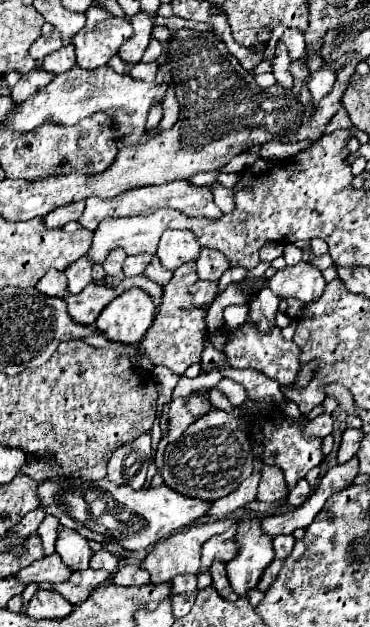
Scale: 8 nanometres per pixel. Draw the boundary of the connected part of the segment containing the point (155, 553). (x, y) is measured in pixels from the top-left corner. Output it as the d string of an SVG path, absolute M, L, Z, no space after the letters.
M212 520L212 522L200 522L200 524L192 524L188 526L188 530L176 532L170 538L158 542L154 546L154 550L144 558L142 568L150 572L152 576L152 584L164 584L170 582L174 576L178 574L198 574L200 568L200 550L204 546L206 540L210 540L212 536L226 532L230 526L234 524L234 520Z

